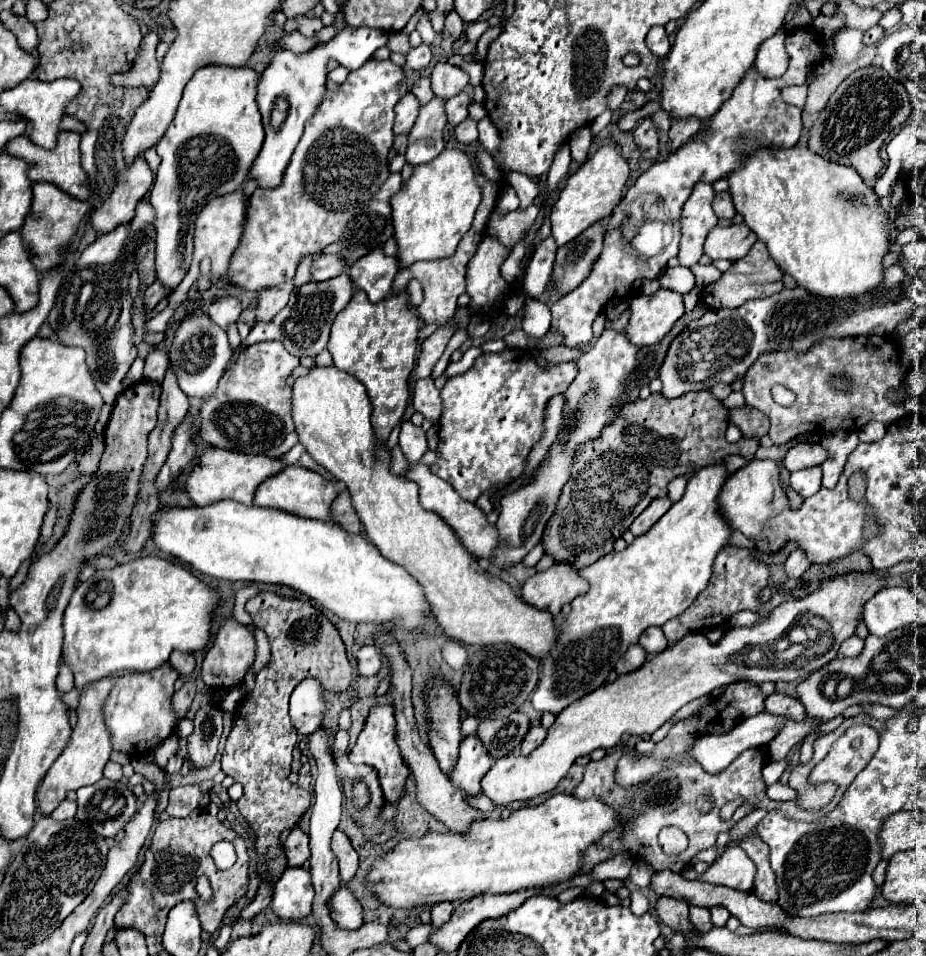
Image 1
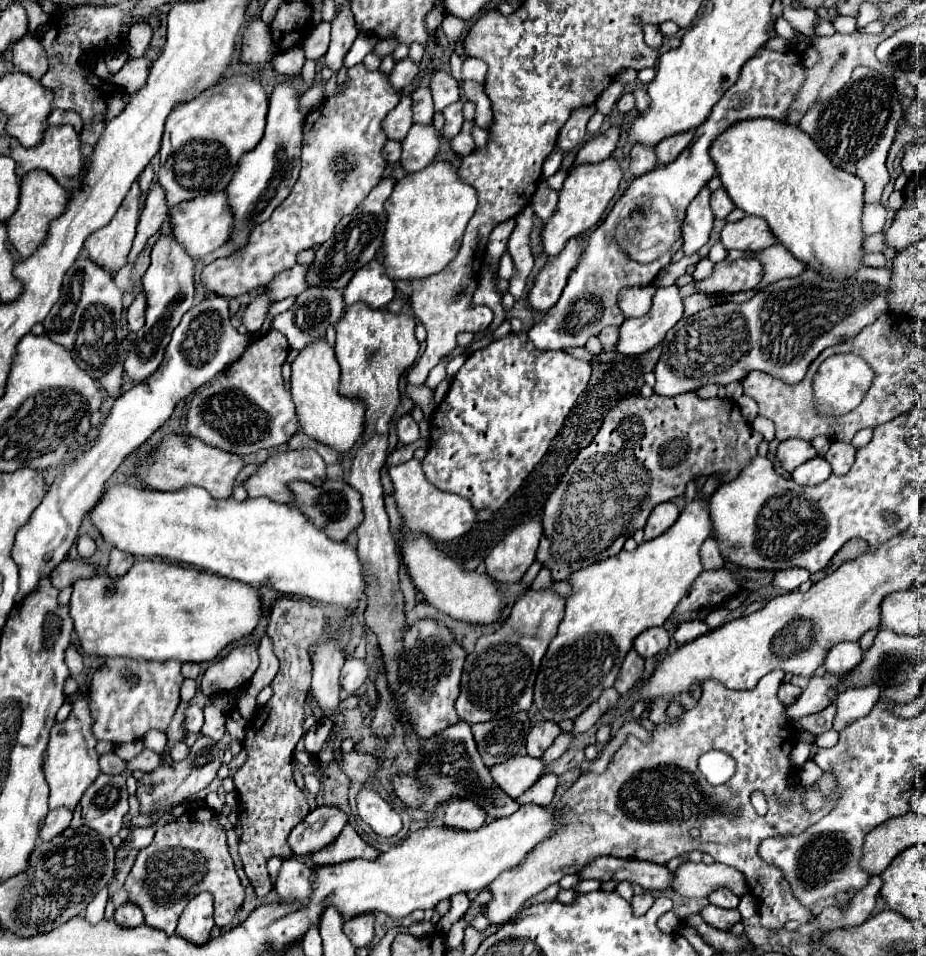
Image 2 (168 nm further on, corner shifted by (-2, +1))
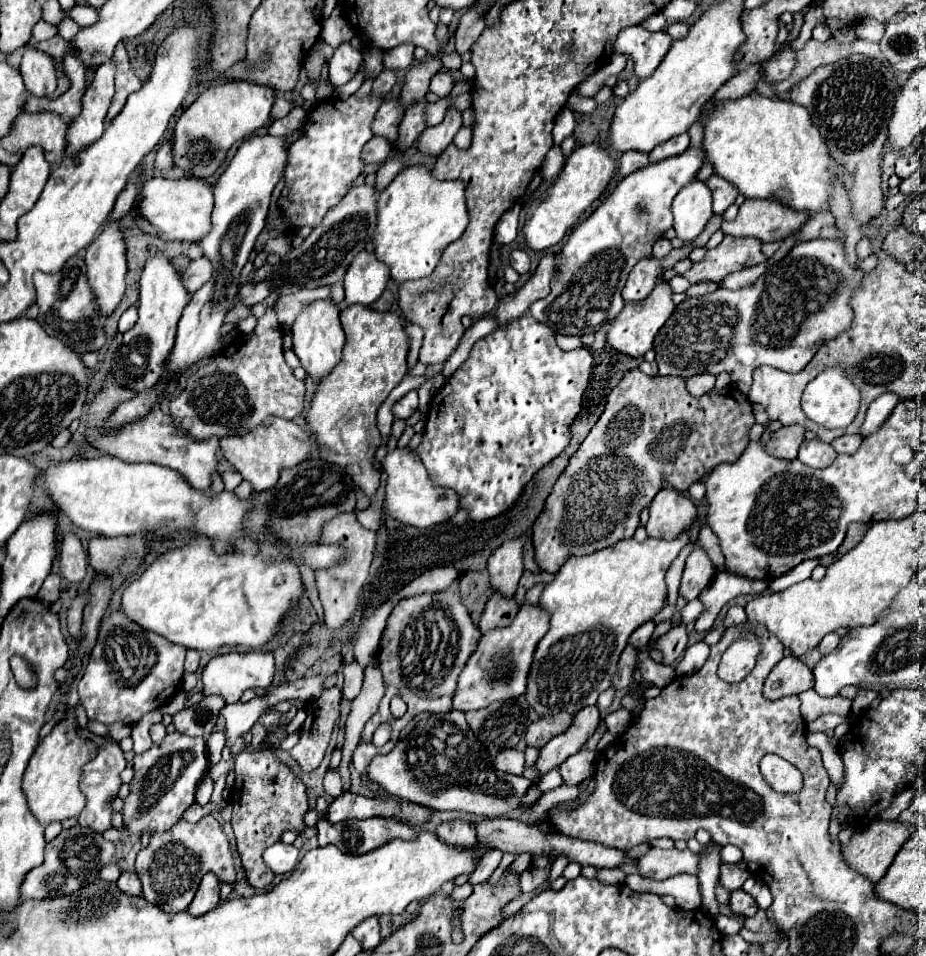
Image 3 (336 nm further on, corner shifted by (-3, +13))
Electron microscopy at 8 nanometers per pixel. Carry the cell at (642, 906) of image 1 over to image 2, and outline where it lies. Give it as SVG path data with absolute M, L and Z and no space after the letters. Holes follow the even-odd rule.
M647 891L647 893L641 893L641 895L633 895L631 899L631 907L633 907L633 913L635 915L643 915L647 913L647 909L653 905L653 895Z

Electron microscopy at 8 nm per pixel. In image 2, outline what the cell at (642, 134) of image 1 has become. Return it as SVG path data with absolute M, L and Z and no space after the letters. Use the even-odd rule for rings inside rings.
M635 145L631 149L631 165L629 165L629 171L633 177L639 177L639 175L645 175L649 173L651 169L655 169L655 151L651 147L643 147L643 145Z

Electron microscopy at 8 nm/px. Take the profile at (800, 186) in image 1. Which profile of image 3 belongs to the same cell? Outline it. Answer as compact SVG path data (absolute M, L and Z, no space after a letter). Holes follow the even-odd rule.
M750 93L736 101L706 107L702 147L706 151L706 157L714 165L714 173L722 175L732 185L736 185L736 189L744 197L774 199L794 211L808 211L810 217L830 211L830 199L832 199L830 187L834 183L844 185L844 173L846 173L844 167L834 163L808 111L792 101L770 99L758 93Z

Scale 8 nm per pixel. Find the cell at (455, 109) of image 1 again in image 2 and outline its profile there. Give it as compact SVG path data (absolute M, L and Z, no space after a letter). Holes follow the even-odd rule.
M457 101L449 107L443 109L443 115L445 115L445 127L441 129L441 137L445 139L453 139L459 131L461 131L461 125L463 125L463 101Z

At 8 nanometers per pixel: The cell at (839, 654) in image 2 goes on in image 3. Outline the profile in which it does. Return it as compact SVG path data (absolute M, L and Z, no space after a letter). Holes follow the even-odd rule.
M828 633L828 635L820 641L818 649L822 651L822 655L826 655L826 653L834 651L834 649L838 647L838 643L840 643L840 635L838 635L838 633Z

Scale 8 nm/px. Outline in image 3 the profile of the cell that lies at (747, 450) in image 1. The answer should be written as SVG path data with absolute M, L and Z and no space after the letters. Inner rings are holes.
M640 369L628 371L608 395L602 417L572 455L568 467L556 481L544 511L534 521L532 541L538 567L548 573L558 573L570 557L590 555L632 537L642 509L646 509L650 499L660 491L662 479L666 479L676 491L688 493L692 483L700 481L720 463L738 461L750 443L748 431L754 423L752 403L734 385L720 391L712 389L702 397L692 397L686 391L686 381L680 377L650 377Z

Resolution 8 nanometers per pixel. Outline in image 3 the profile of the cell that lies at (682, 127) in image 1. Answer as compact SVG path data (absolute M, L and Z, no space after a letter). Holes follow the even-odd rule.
M682 133L682 135L676 135L674 139L668 139L666 143L660 143L658 147L654 147L650 151L650 161L652 163L658 163L662 159L668 159L668 157L674 157L674 155L680 155L688 149L690 145L690 137L688 133Z

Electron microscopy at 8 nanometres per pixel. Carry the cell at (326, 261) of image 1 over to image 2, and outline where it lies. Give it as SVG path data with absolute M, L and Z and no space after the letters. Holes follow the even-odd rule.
M293 265L291 269L285 269L281 273L275 275L275 279L267 285L265 289L265 295L273 301L281 301L289 295L299 295L307 283L305 283L305 273L307 273L307 267L305 265Z

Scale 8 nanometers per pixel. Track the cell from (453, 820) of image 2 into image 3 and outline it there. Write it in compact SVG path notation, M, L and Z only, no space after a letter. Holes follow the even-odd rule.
M466 819L444 821L436 827L436 833L442 841L446 841L450 845L470 847L476 843L476 827L472 821L466 821Z

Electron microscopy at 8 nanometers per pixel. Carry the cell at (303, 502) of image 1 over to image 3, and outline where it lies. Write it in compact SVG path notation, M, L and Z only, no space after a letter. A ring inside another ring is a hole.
M268 419L248 435L220 439L220 447L224 451L224 457L236 467L236 471L246 481L252 483L256 493L272 489L272 485L276 485L278 481L280 469L296 467L298 463L314 457L314 451L318 451L314 435L288 419Z

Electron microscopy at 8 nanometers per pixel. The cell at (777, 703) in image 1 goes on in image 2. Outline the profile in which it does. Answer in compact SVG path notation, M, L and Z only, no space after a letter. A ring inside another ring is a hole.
M781 683L779 693L777 693L779 701L781 701L785 707L787 707L787 705L793 705L793 703L799 699L799 695L801 695L801 689L795 687L795 685L791 685L791 683Z

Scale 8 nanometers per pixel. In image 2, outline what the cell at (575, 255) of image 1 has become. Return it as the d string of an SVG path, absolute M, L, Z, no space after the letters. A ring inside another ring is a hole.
M575 237L575 239L571 239L571 243L567 243L567 247L555 259L547 261L547 265L535 277L535 285L527 297L531 311L545 313L547 309L551 309L557 303L557 299L567 283L567 277L569 277L571 269L575 267L575 261L579 261L581 251L583 251L583 243L579 243L579 237Z

